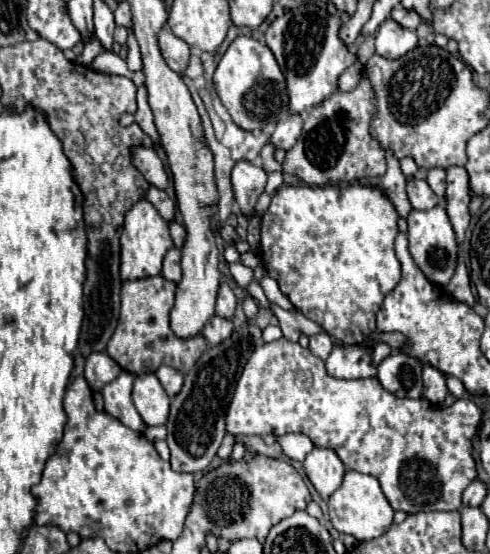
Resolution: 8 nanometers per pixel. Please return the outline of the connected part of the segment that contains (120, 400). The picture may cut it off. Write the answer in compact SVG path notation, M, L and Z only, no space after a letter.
M121 372L113 382L109 382L103 388L103 400L105 400L105 412L109 412L111 416L119 418L127 428L137 430L137 432L145 432L145 422L141 420L139 412L133 406L131 400L131 388L133 388L133 380L135 376L131 372Z

